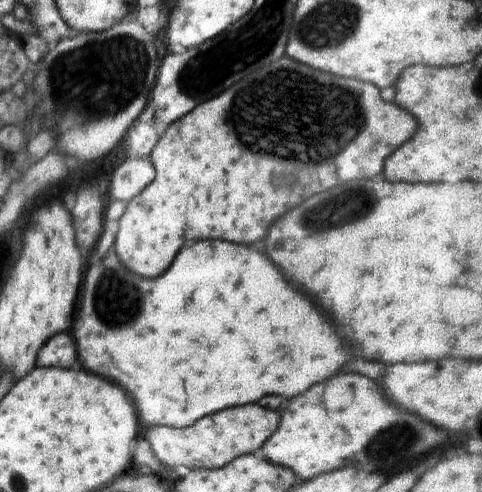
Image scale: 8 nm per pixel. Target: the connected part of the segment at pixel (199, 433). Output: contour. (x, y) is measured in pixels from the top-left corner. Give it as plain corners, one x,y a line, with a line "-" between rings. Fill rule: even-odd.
238,406
226,408
222,412
204,416
186,428
172,428
164,425
154,425
146,432
150,448
160,464
174,469
176,466
186,466
190,469
224,468
237,456
254,454
278,430
280,424
279,411
262,408
262,406

